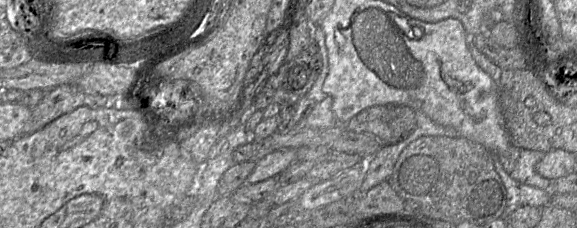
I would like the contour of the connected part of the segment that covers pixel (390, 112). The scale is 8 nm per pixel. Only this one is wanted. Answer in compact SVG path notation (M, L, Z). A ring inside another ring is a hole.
M378 105L364 109L342 125L352 132L372 134L382 145L390 145L413 132L416 116L415 110L407 105Z

